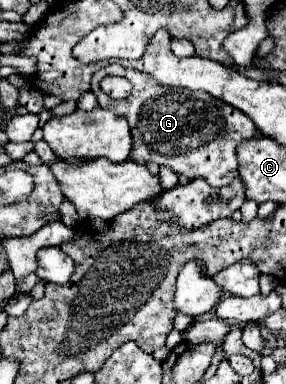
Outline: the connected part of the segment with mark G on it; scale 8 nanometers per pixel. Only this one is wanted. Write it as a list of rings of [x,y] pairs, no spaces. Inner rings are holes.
[[[118,63],[102,67],[92,77],[92,93],[96,95],[100,107],[108,107],[116,115],[122,115],[132,131],[134,147],[132,161],[148,163],[154,161],[158,165],[172,167],[178,175],[186,175],[188,179],[204,177],[214,187],[230,185],[232,179],[238,177],[238,159],[236,145],[244,139],[260,137],[260,131],[240,109],[204,93],[190,91],[184,87],[168,87],[152,81],[146,73],[136,69],[126,69]],[[108,75],[126,77],[134,89],[126,99],[112,99],[100,89],[100,81]]]

